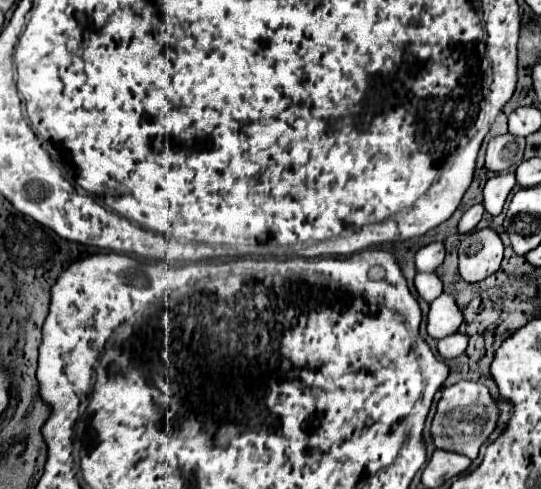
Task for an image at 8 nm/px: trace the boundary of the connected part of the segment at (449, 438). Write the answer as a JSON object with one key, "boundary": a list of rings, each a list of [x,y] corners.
{"boundary":[[[459,381],[449,389],[445,389],[437,403],[437,413],[431,425],[435,447],[457,451],[467,455],[469,459],[477,459],[481,445],[493,433],[497,421],[499,421],[499,407],[497,401],[491,397],[491,393],[487,391],[487,387],[483,383]]]}

